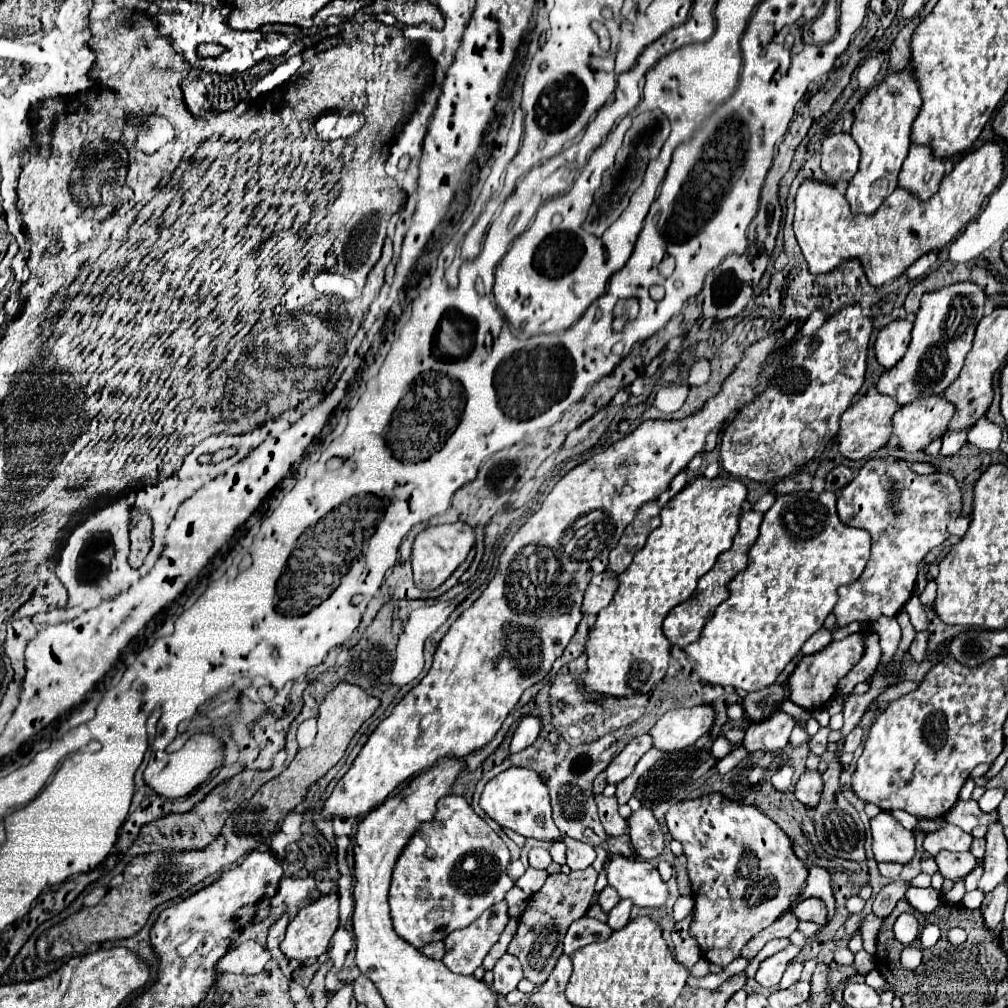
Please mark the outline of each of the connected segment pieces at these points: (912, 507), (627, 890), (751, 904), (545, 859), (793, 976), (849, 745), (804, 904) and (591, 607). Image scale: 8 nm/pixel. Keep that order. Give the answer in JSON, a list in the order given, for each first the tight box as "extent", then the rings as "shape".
[{"extent":[833,458,961,626],"shape":[[[895,458],[865,462],[839,496],[839,518],[847,526],[871,534],[871,558],[855,584],[837,590],[839,600],[833,610],[837,626],[897,616],[913,594],[919,564],[931,548],[949,538],[947,524],[959,514],[961,490],[955,478],[919,476],[907,462]]]},{"extent":[605,856,667,908],"shape":[[[609,856],[605,874],[609,886],[613,886],[621,898],[629,898],[635,906],[657,908],[667,900],[667,884],[661,880],[657,868],[645,860]]]},{"extent":[665,794,807,968],"shape":[[[707,794],[689,802],[679,802],[669,808],[665,822],[671,836],[683,844],[683,852],[687,856],[687,870],[695,900],[693,922],[689,928],[691,936],[697,940],[705,960],[725,968],[741,956],[743,946],[757,932],[773,924],[801,900],[799,894],[807,880],[807,868],[793,854],[791,840],[779,826],[773,826],[773,822],[759,810],[739,802],[729,802],[721,794]]]},{"extent":[529,848,551,870],"shape":[[[533,848],[529,852],[529,864],[537,870],[545,870],[551,864],[551,854],[545,848]]]},{"extent":[781,962,803,988],"shape":[[[791,962],[787,966],[783,978],[781,978],[781,988],[789,988],[791,984],[795,984],[799,980],[799,976],[801,976],[801,970],[803,970],[803,966],[799,962]]]},{"extent":[843,726,863,752],"shape":[[[857,726],[857,728],[855,728],[855,730],[853,730],[849,736],[847,736],[843,752],[855,752],[855,750],[859,748],[861,740],[863,740],[863,730],[861,730],[861,726]]]},{"extent":[793,898,827,926],"shape":[[[805,898],[805,900],[801,900],[793,908],[793,914],[799,920],[809,920],[809,922],[815,922],[817,926],[825,926],[827,924],[827,908],[825,908],[823,900],[819,900],[819,898]]]},{"extent":[583,570,619,614],"shape":[[[607,570],[601,574],[595,574],[585,590],[583,612],[597,614],[599,610],[603,610],[613,600],[617,586],[619,586],[619,578],[615,574],[609,574]]]}]

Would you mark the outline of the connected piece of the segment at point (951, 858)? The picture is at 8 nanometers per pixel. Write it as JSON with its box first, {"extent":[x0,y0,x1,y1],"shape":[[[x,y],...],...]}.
{"extent":[935,852,977,880],"shape":[[[939,852],[935,856],[935,862],[939,866],[939,872],[943,878],[947,880],[963,880],[975,866],[977,866],[977,860],[971,852]]]}

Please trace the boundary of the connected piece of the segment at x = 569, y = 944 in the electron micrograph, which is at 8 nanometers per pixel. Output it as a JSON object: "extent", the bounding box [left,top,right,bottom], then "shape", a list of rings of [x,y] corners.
{"extent":[563,916,611,956],"shape":[[[589,916],[579,918],[579,922],[573,922],[565,934],[565,942],[563,942],[563,954],[571,956],[575,950],[593,944],[593,942],[601,942],[607,940],[611,936],[611,928],[599,920],[593,920]]]}

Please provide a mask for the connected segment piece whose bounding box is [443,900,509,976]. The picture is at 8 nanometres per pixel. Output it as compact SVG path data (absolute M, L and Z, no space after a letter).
M499 902L483 912L473 924L467 928L451 932L445 944L443 964L455 974L473 974L493 944L499 940L499 934L505 930L509 922L507 902Z

